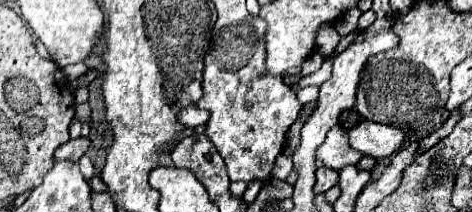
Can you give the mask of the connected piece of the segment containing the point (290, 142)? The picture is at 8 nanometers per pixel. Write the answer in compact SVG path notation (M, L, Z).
M310 107L302 109L302 111L300 111L300 119L290 127L288 139L286 139L286 153L294 153L294 149L298 147L298 143L300 143L300 129L302 129L302 117L304 117L306 113L310 113L308 109L310 109Z

